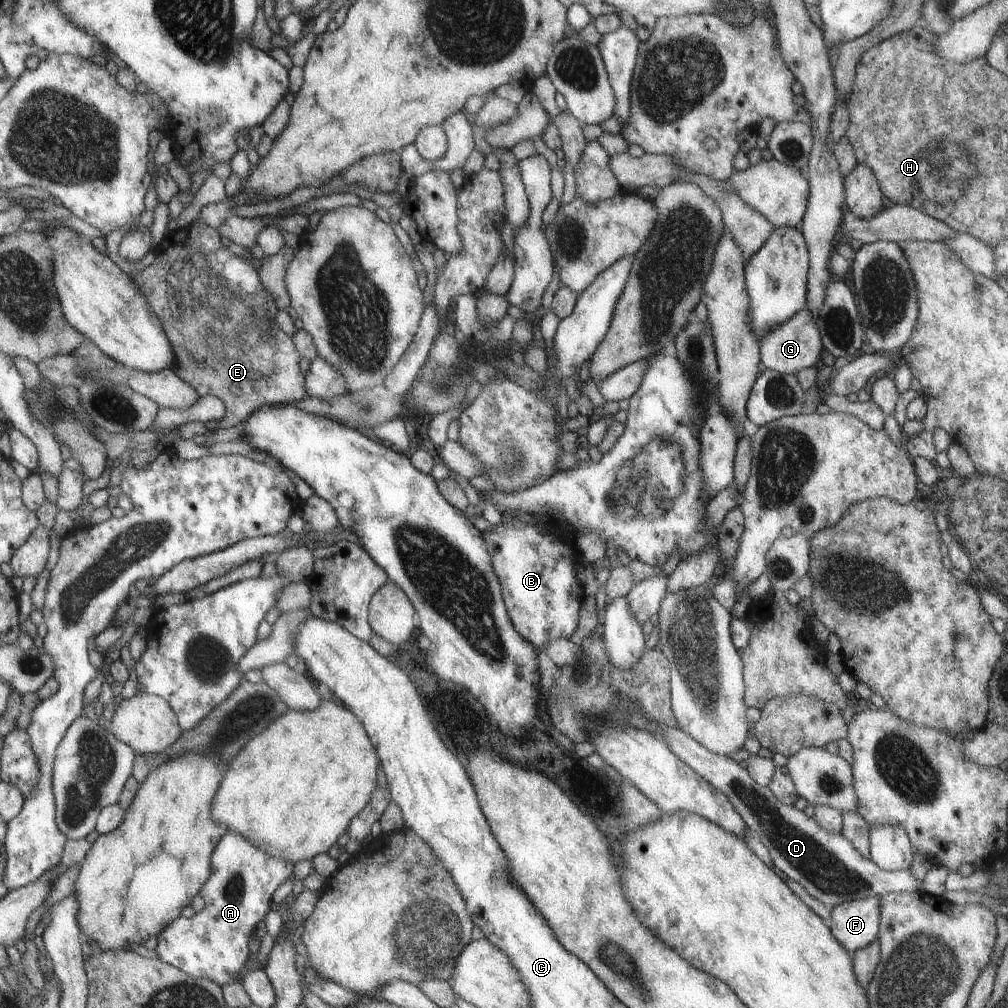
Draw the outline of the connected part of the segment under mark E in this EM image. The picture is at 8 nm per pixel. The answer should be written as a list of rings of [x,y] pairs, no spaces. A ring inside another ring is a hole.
[[[194,220],[170,226],[163,239],[156,246],[154,253],[155,258],[152,264],[144,268],[144,270],[139,271],[134,281],[151,304],[152,310],[160,318],[169,342],[171,342],[171,346],[174,348],[176,356],[178,356],[178,361],[175,362],[172,370],[182,380],[189,382],[198,391],[200,396],[216,395],[223,400],[226,414],[221,419],[220,428],[227,429],[233,426],[241,426],[256,409],[260,409],[262,404],[297,403],[306,398],[306,374],[300,369],[300,364],[298,363],[302,355],[296,346],[294,346],[294,338],[278,326],[278,313],[281,308],[274,302],[268,289],[264,286],[263,279],[260,278],[260,261],[246,254],[236,245],[231,244],[228,246],[228,242],[224,242],[224,235],[221,235],[218,229],[208,226],[202,221],[194,222]]]

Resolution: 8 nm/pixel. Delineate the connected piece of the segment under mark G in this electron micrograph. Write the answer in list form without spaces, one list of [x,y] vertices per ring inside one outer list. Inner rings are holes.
[[[807,308],[799,310],[782,324],[774,325],[759,339],[759,343],[762,351],[762,364],[767,369],[780,371],[780,374],[796,375],[802,369],[814,367],[824,350],[819,328]]]

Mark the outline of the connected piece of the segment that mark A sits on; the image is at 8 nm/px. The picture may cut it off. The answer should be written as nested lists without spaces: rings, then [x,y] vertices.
[[[228,831],[220,840],[215,852],[211,854],[211,876],[199,890],[199,895],[205,900],[204,908],[191,918],[178,917],[166,930],[158,934],[158,946],[155,950],[159,958],[193,977],[211,980],[220,986],[233,983],[234,976],[240,972],[240,968],[250,956],[248,942],[254,934],[252,930],[268,914],[274,890],[284,880],[288,880],[293,874],[293,868],[292,863],[262,851],[244,835]]]

